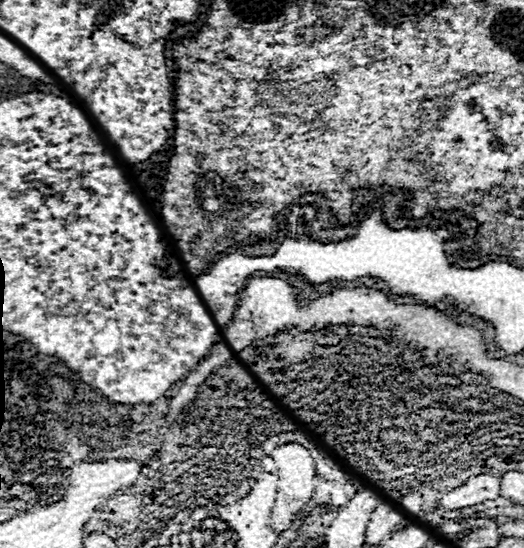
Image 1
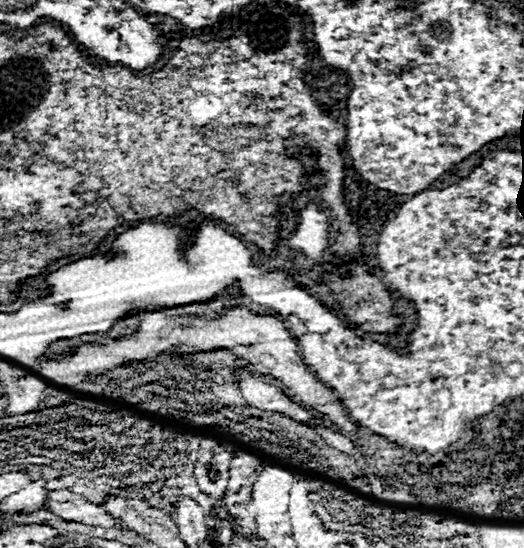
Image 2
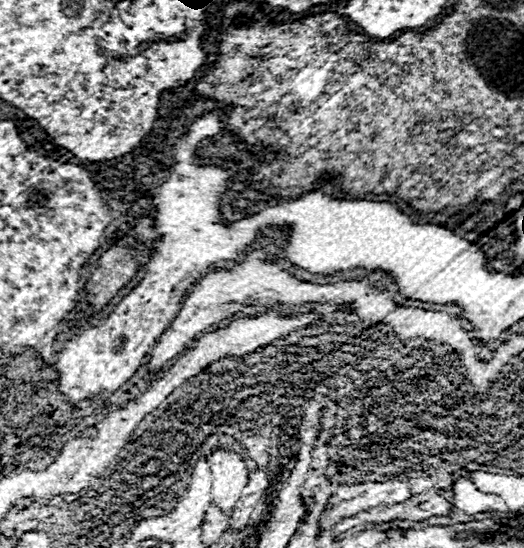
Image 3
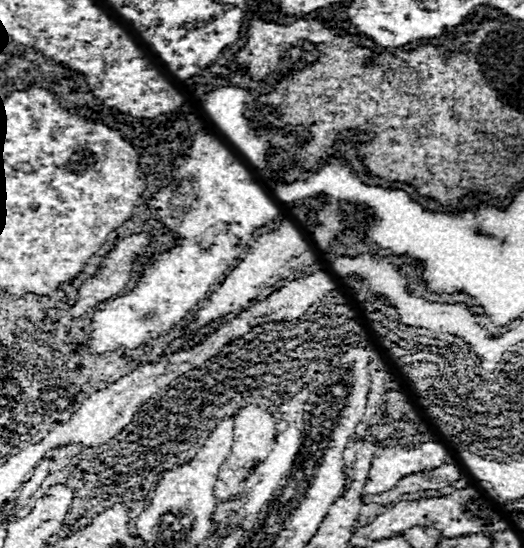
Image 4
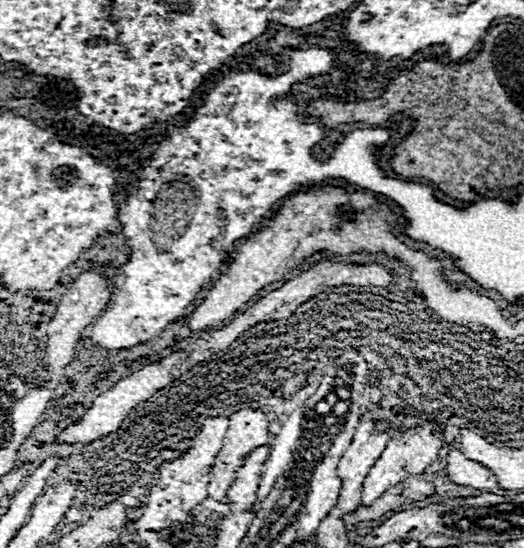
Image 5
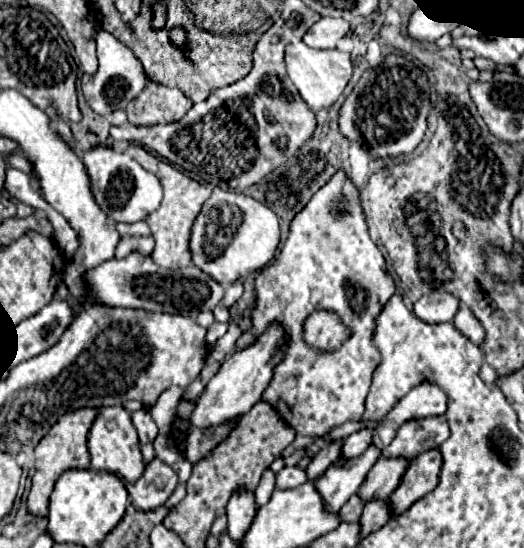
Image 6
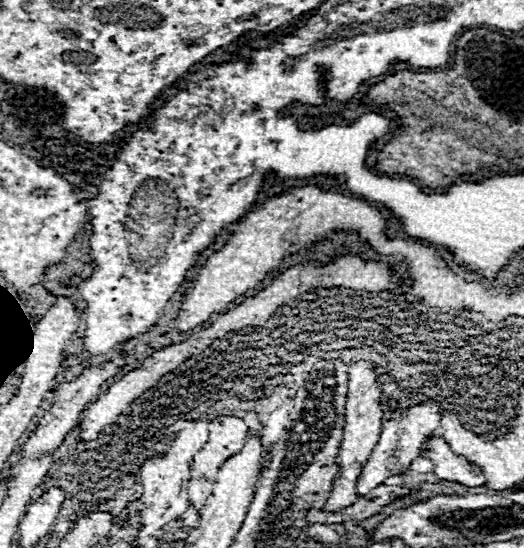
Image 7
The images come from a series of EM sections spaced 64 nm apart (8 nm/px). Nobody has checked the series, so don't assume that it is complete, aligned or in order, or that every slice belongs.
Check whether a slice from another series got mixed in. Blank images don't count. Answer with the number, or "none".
6

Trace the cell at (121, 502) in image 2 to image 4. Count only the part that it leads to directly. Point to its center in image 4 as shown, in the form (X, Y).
(396, 463)

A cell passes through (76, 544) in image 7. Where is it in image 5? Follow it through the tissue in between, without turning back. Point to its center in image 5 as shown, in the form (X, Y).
(103, 529)

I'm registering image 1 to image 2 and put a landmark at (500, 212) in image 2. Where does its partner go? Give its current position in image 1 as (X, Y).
(52, 157)

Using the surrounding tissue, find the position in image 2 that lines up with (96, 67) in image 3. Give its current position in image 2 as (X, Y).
(413, 91)

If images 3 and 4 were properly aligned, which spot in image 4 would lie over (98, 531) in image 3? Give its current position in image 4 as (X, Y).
(122, 497)

